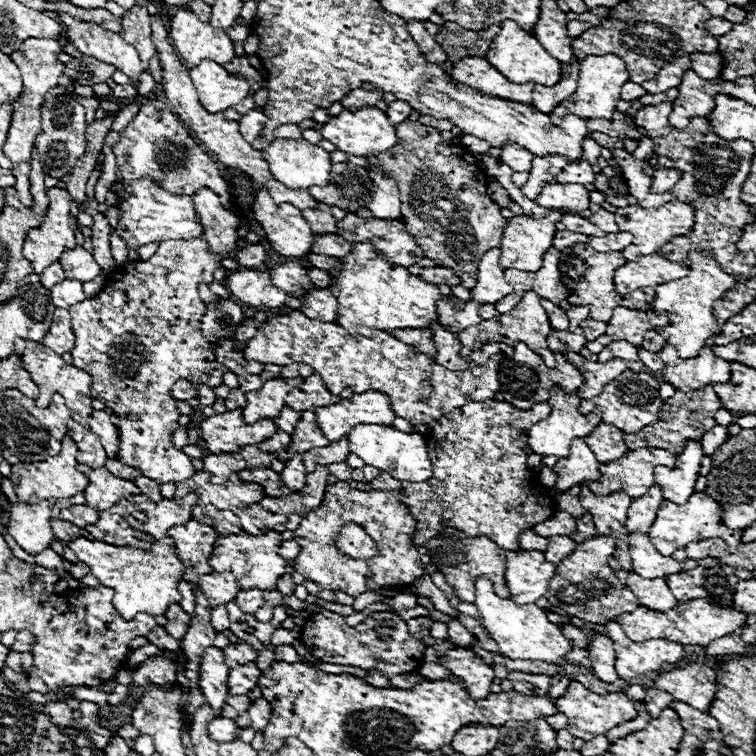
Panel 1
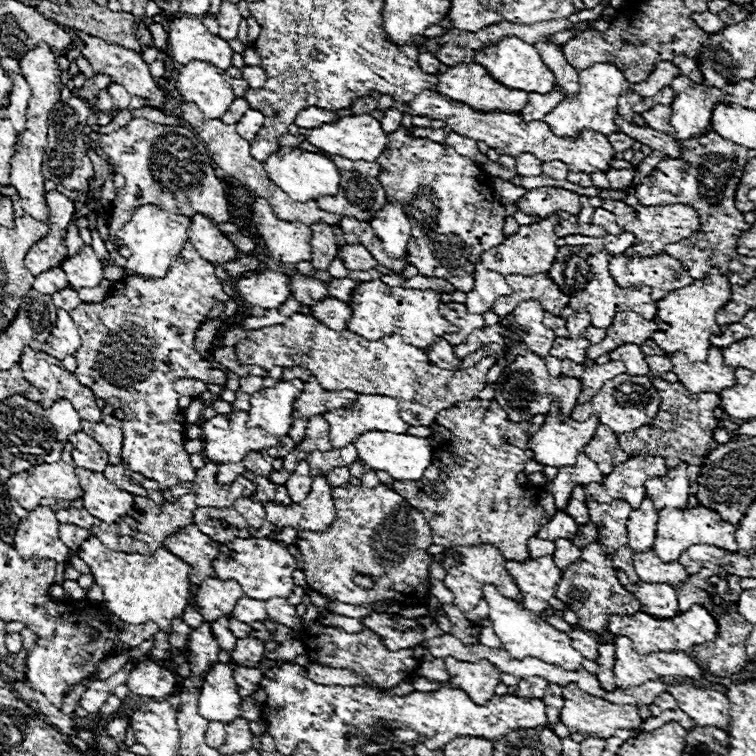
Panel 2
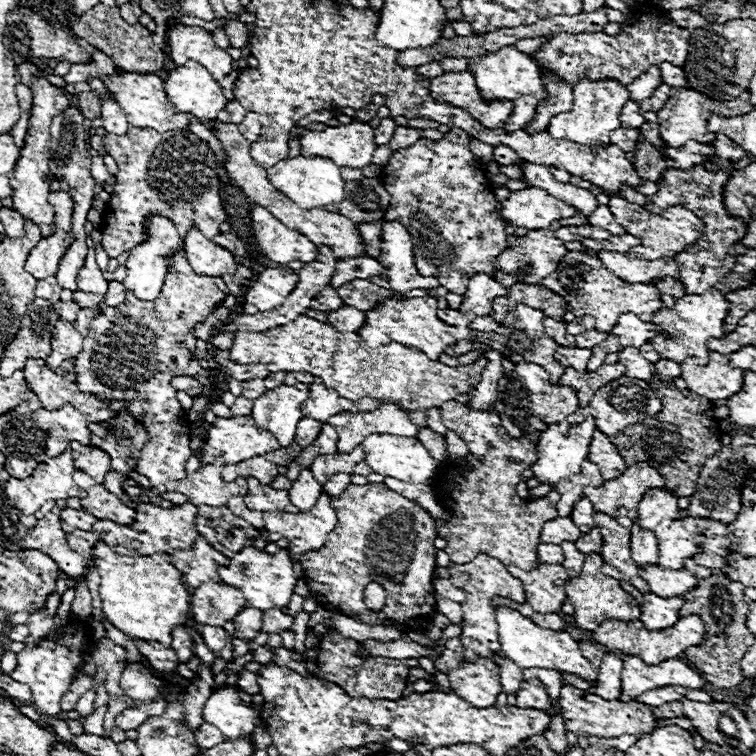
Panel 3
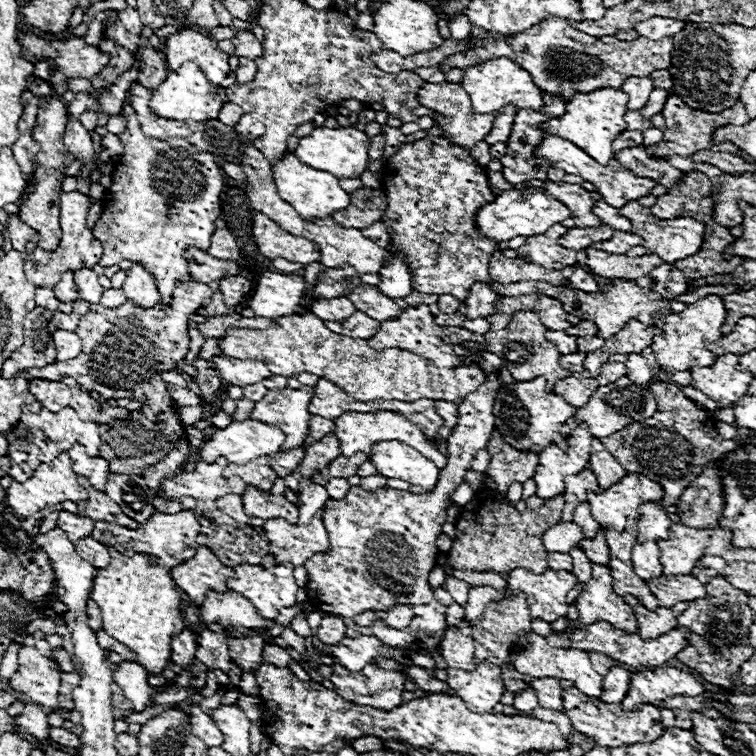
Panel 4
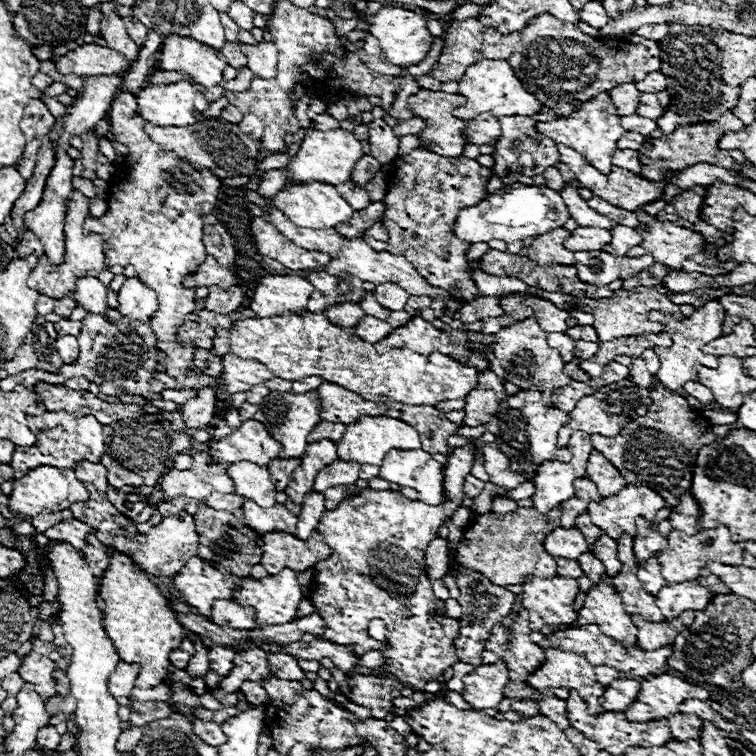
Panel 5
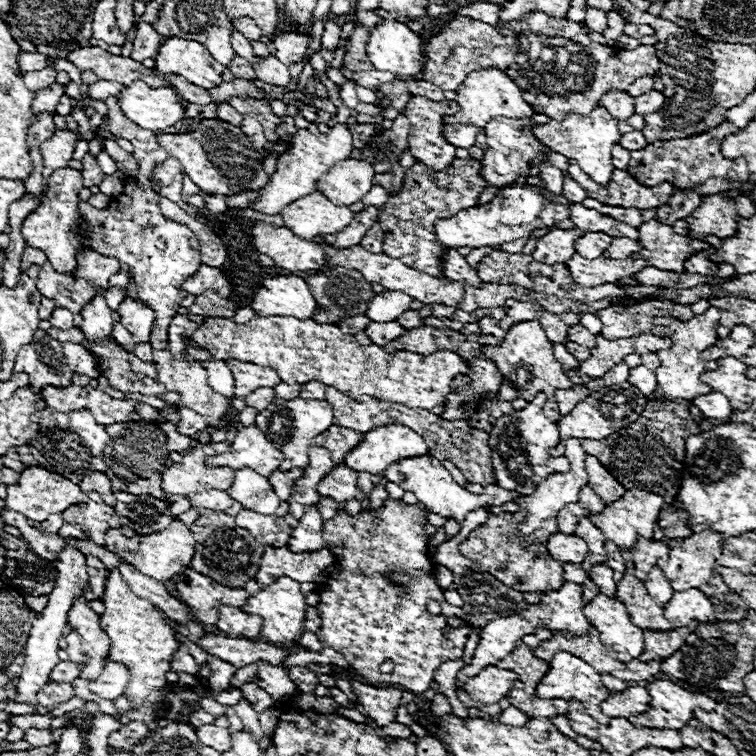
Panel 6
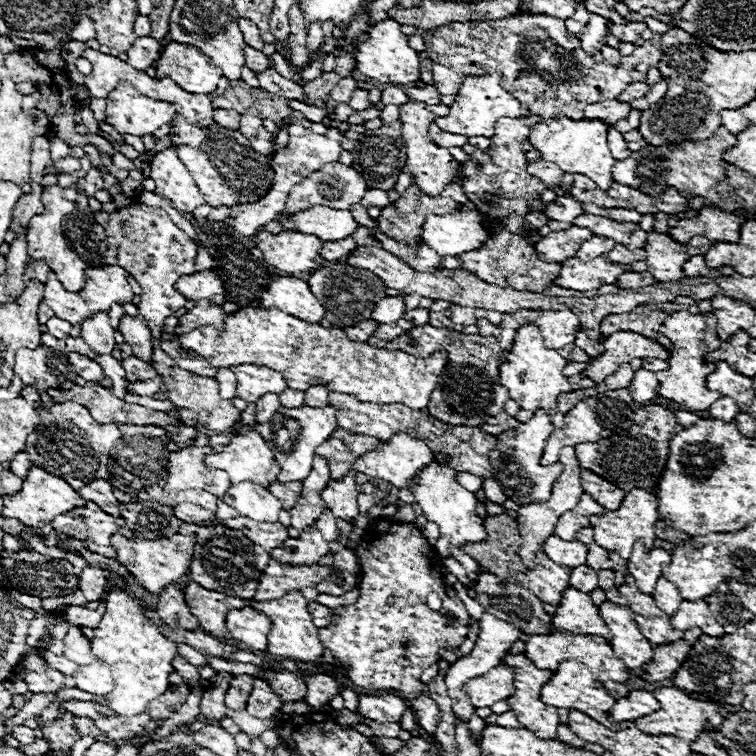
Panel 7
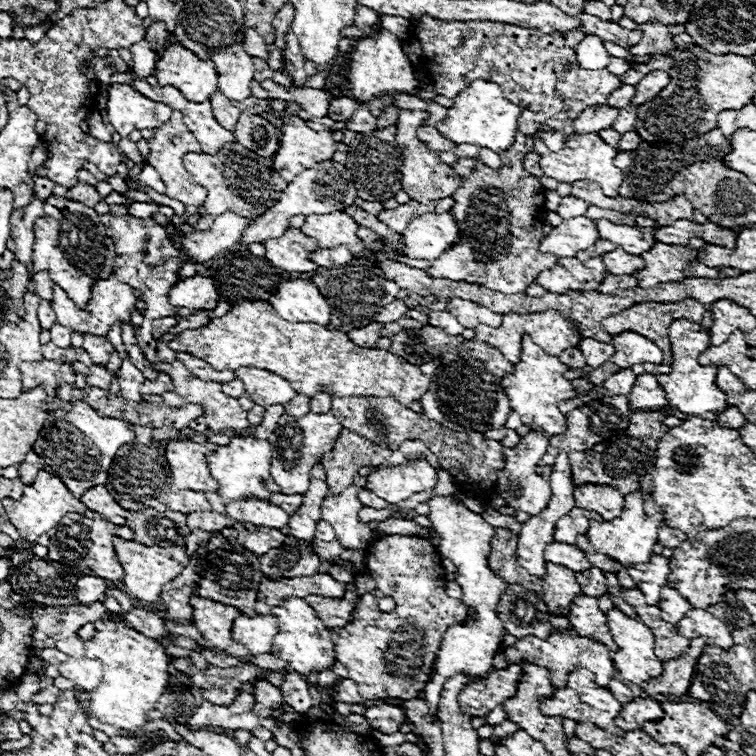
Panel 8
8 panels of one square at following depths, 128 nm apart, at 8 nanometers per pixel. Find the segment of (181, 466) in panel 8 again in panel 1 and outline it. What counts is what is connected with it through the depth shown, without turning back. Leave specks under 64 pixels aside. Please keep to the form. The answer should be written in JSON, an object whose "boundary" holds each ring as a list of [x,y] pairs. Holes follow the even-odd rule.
{"boundary":[[[198,470],[192,480],[186,480],[184,484],[176,486],[176,498],[182,498],[188,492],[198,494],[198,504],[206,506],[212,504],[218,510],[232,510],[236,512],[244,504],[260,502],[264,498],[264,488],[252,482],[242,480],[228,480],[226,484],[212,484],[210,474],[206,470]]]}

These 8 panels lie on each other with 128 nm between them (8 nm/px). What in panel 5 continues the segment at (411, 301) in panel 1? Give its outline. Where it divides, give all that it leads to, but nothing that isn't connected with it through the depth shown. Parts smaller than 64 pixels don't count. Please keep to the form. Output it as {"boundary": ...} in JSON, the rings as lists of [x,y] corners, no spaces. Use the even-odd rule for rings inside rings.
{"boundary":[[[414,316],[406,326],[396,328],[396,330],[392,332],[392,336],[376,342],[374,348],[376,348],[378,352],[382,352],[382,348],[410,348],[410,350],[416,350],[416,352],[420,352],[420,354],[430,354],[430,352],[436,352],[436,350],[438,350],[438,352],[444,352],[444,354],[452,356],[454,360],[460,360],[462,364],[476,366],[478,372],[484,372],[484,370],[490,366],[490,362],[488,362],[488,358],[486,358],[484,354],[478,354],[478,352],[472,352],[472,350],[470,350],[470,344],[472,344],[472,342],[490,344],[490,342],[494,342],[494,338],[492,338],[492,336],[484,336],[484,334],[476,334],[476,332],[460,332],[460,330],[448,330],[448,332],[444,332],[444,330],[434,328],[430,322],[422,320],[420,316]]]}

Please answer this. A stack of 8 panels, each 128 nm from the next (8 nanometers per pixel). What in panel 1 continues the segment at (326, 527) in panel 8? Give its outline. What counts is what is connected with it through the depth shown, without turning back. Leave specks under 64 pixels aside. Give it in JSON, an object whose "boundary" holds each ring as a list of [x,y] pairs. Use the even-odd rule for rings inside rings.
{"boundary":[[[340,462],[340,464],[330,464],[328,466],[328,474],[332,474],[332,476],[336,476],[338,480],[344,480],[344,482],[348,482],[352,476],[352,468],[346,464],[346,462]]]}

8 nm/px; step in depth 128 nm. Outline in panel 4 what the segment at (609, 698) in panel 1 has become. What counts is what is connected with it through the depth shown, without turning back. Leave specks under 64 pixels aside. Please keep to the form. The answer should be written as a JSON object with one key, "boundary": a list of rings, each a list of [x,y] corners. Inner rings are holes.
{"boundary":[[[574,686],[564,690],[562,698],[564,698],[564,714],[570,718],[572,726],[578,732],[582,732],[582,734],[590,736],[592,740],[596,740],[598,746],[626,748],[630,744],[638,744],[638,742],[642,742],[642,744],[644,742],[654,742],[664,732],[658,708],[644,706],[636,712],[624,712],[620,708],[620,704],[604,704],[602,700],[588,700],[588,696],[584,696]]]}

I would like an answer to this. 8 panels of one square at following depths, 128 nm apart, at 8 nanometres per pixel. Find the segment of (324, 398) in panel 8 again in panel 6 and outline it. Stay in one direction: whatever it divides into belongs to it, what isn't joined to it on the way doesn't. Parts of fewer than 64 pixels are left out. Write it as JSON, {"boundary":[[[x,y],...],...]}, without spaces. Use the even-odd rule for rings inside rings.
{"boundary":[[[316,380],[302,384],[300,398],[304,398],[304,400],[324,400],[326,398],[326,384],[316,382]]]}

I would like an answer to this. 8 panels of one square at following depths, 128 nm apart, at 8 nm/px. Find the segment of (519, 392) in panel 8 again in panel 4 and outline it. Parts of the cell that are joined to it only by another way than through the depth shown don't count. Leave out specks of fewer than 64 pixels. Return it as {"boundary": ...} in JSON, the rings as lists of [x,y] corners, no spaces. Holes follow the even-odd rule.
{"boundary":[[[522,310],[518,314],[514,314],[514,318],[510,320],[510,324],[504,330],[496,330],[496,332],[488,332],[484,338],[484,348],[488,352],[498,352],[498,356],[504,358],[504,362],[508,364],[508,370],[514,372],[514,380],[532,380],[536,376],[546,376],[548,380],[548,388],[552,390],[556,380],[564,380],[570,372],[560,368],[558,360],[560,360],[560,352],[556,350],[554,344],[550,344],[546,340],[546,328],[540,322],[540,318],[536,316],[536,312],[530,310]]]}

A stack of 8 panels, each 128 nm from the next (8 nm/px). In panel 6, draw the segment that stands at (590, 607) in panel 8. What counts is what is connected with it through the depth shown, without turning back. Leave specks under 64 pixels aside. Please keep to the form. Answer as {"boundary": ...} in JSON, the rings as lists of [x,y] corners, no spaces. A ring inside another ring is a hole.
{"boundary":[[[566,582],[558,592],[546,592],[542,594],[542,604],[532,604],[528,606],[528,610],[524,610],[522,614],[513,614],[512,616],[500,617],[496,620],[488,622],[484,628],[482,628],[482,636],[480,636],[480,644],[474,652],[474,658],[468,666],[464,666],[458,674],[456,674],[456,686],[458,688],[464,688],[464,682],[470,678],[470,676],[476,676],[482,668],[486,666],[492,666],[496,664],[498,660],[502,660],[508,652],[512,652],[516,642],[526,636],[526,634],[532,634],[534,628],[538,626],[546,626],[550,630],[564,630],[564,632],[572,632],[572,634],[578,634],[578,636],[586,636],[594,626],[588,622],[588,618],[584,616],[582,612],[584,608],[584,600],[582,600],[582,586],[578,584],[572,584],[572,582]]]}

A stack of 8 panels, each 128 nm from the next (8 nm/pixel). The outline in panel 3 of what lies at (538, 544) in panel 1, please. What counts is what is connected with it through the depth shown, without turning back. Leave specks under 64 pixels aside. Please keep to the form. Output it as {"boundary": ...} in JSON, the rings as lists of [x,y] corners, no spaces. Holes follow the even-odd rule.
{"boundary":[[[540,544],[538,546],[538,558],[542,564],[562,564],[564,562],[562,548],[552,546],[552,544]]]}

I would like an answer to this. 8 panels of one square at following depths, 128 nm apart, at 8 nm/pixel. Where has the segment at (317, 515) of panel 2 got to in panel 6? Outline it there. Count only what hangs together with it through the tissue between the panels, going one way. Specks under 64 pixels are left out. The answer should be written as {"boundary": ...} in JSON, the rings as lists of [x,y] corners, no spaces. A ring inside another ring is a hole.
{"boundary":[[[270,548],[260,560],[260,570],[256,580],[260,586],[276,582],[280,576],[290,576],[296,582],[314,582],[314,578],[334,562],[334,556],[328,548],[320,552],[294,554],[288,548]]]}

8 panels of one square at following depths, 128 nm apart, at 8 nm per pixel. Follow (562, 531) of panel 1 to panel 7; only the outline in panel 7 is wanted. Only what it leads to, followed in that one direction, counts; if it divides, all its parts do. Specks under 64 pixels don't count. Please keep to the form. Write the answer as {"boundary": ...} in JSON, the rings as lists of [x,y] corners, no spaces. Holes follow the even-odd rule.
{"boundary":[[[550,536],[544,542],[544,554],[556,562],[556,564],[564,564],[568,568],[576,568],[586,564],[586,546],[580,544],[578,540],[572,542],[564,542],[558,536]]]}

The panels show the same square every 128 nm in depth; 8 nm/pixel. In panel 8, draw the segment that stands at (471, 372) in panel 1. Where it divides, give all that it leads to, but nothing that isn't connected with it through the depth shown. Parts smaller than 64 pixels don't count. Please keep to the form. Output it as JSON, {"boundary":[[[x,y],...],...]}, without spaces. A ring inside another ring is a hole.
{"boundary":[[[244,302],[230,308],[230,312],[222,318],[212,318],[206,326],[198,330],[184,330],[174,336],[174,340],[168,342],[168,346],[174,352],[186,352],[192,354],[204,362],[208,362],[216,370],[238,370],[238,368],[262,368],[268,372],[278,374],[280,378],[288,380],[292,388],[298,394],[304,394],[312,398],[316,392],[328,392],[332,396],[394,396],[400,400],[400,404],[408,406],[412,400],[420,400],[420,396],[428,390],[428,384],[432,382],[433,367],[438,368],[440,358],[431,360],[429,365],[424,365],[424,372],[421,365],[408,364],[400,356],[394,356],[388,350],[378,348],[360,348],[350,342],[350,338],[340,330],[328,330],[320,324],[310,322],[288,322],[284,320],[268,302]]]}

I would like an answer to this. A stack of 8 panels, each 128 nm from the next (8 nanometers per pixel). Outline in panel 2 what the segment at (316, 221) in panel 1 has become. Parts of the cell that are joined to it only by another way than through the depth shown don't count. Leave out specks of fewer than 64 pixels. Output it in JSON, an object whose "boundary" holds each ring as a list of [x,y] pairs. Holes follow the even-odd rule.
{"boundary":[[[328,224],[312,226],[312,266],[316,270],[328,270],[330,262],[336,258],[336,240],[334,230]]]}

